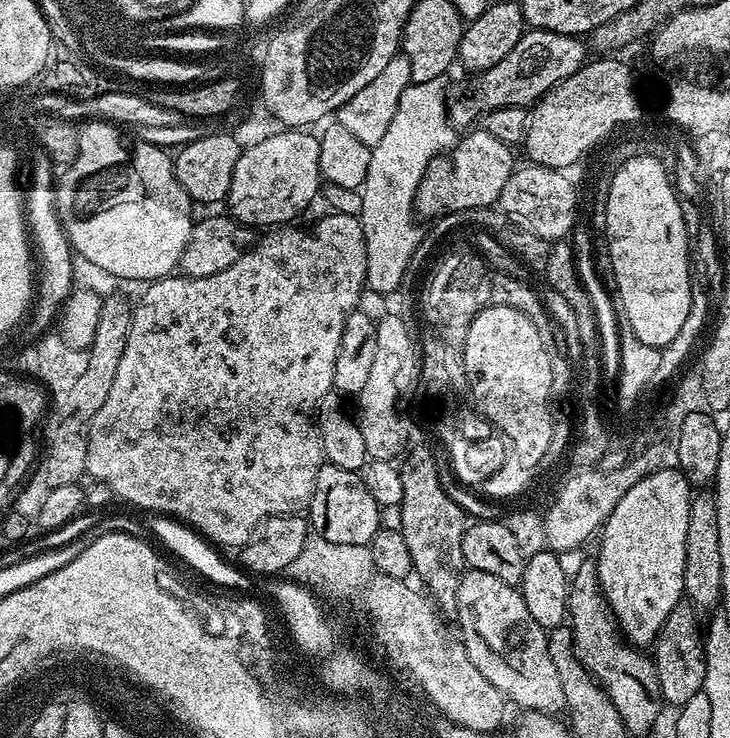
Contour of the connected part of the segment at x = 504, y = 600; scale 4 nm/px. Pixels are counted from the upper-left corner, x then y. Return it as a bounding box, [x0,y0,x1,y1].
[454,570,565,714]

